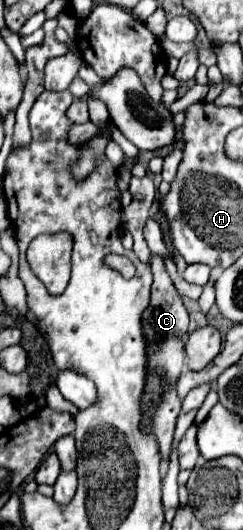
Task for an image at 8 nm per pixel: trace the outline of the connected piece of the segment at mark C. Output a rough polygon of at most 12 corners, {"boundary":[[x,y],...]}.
{"boundary":[[151,255],[143,327],[149,375],[143,427],[169,457],[181,401],[189,315],[165,263]]}

